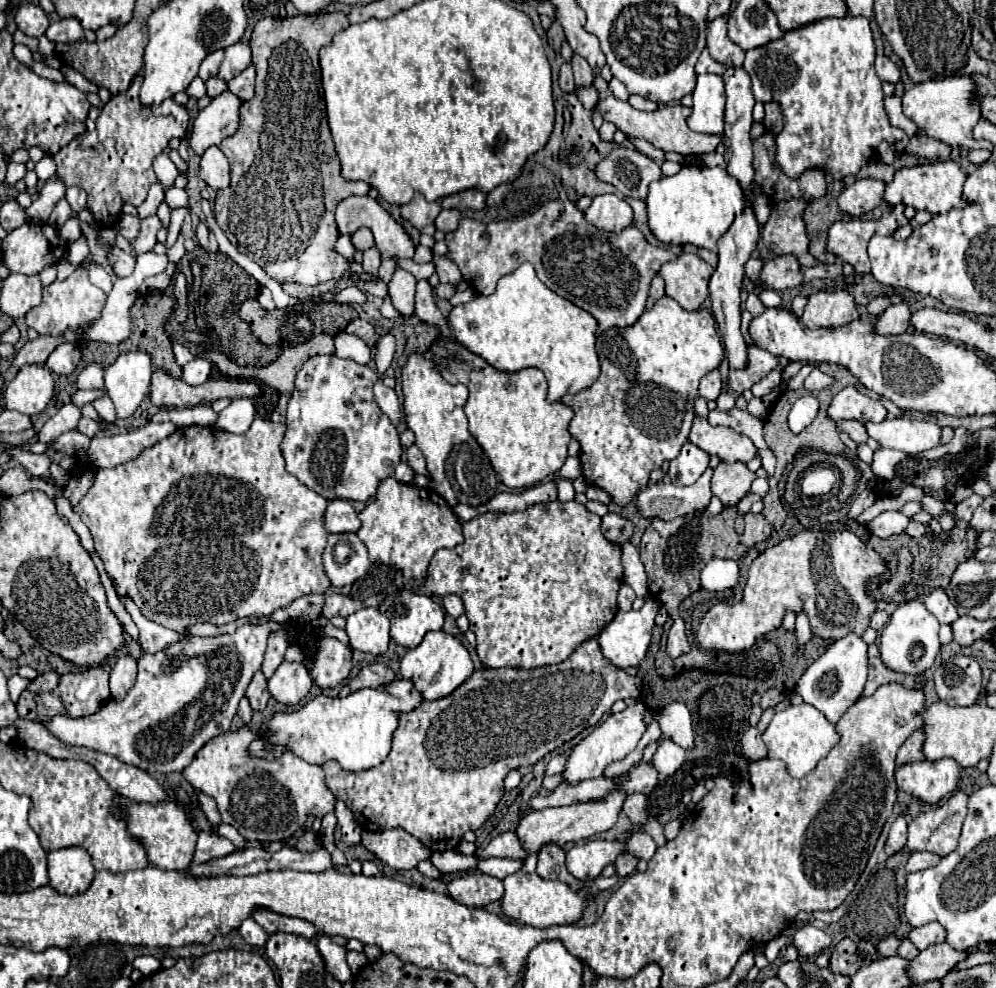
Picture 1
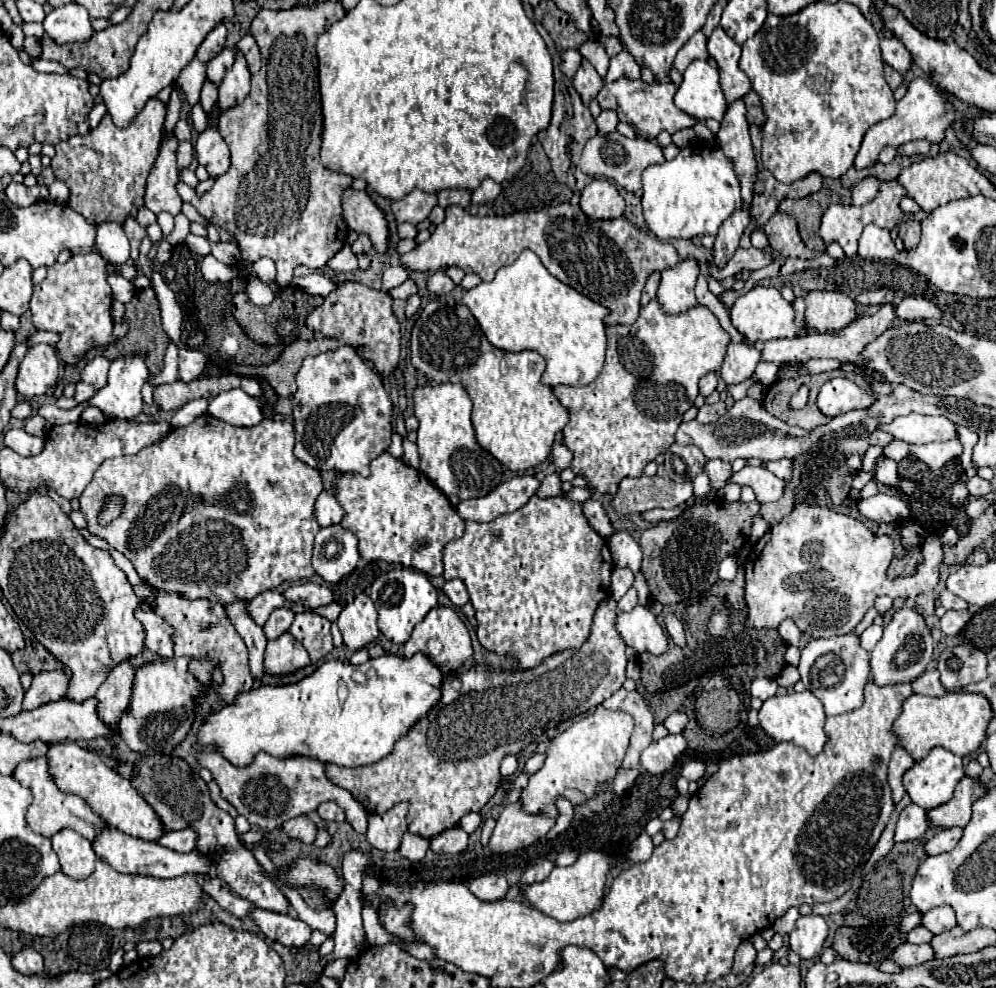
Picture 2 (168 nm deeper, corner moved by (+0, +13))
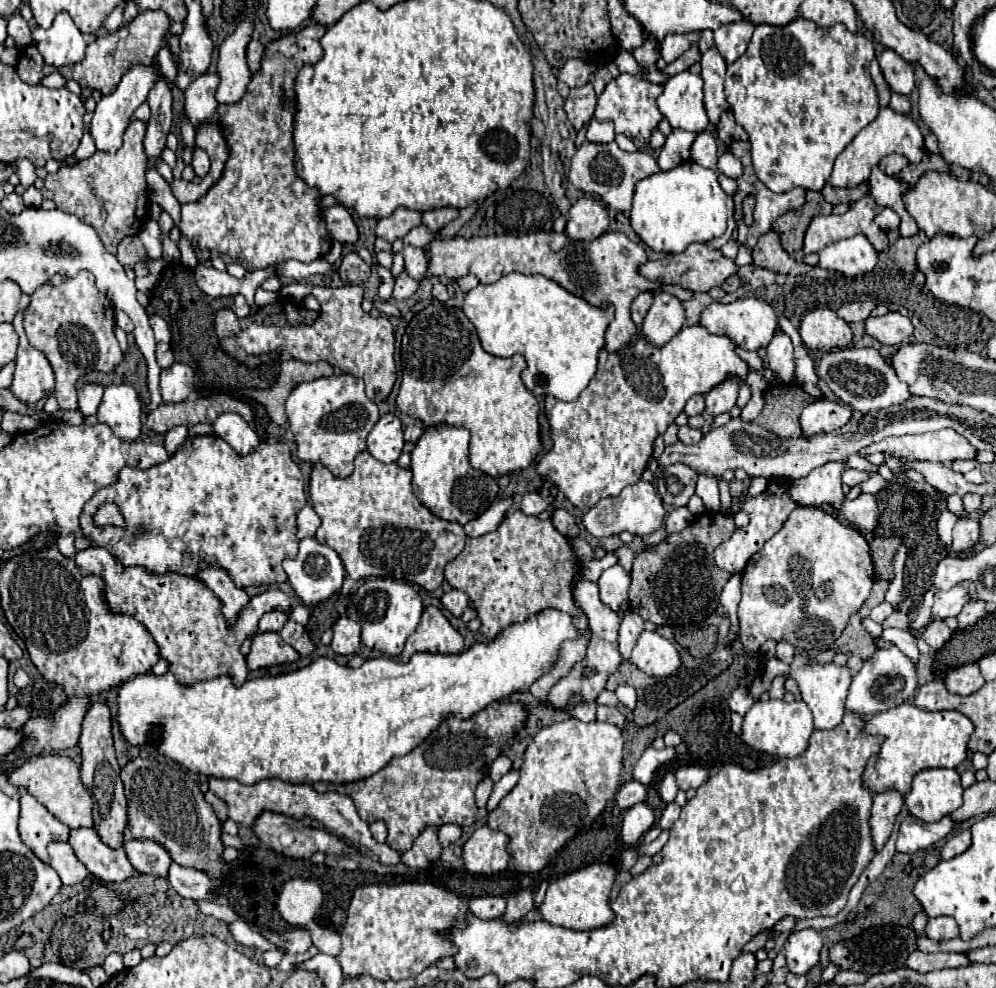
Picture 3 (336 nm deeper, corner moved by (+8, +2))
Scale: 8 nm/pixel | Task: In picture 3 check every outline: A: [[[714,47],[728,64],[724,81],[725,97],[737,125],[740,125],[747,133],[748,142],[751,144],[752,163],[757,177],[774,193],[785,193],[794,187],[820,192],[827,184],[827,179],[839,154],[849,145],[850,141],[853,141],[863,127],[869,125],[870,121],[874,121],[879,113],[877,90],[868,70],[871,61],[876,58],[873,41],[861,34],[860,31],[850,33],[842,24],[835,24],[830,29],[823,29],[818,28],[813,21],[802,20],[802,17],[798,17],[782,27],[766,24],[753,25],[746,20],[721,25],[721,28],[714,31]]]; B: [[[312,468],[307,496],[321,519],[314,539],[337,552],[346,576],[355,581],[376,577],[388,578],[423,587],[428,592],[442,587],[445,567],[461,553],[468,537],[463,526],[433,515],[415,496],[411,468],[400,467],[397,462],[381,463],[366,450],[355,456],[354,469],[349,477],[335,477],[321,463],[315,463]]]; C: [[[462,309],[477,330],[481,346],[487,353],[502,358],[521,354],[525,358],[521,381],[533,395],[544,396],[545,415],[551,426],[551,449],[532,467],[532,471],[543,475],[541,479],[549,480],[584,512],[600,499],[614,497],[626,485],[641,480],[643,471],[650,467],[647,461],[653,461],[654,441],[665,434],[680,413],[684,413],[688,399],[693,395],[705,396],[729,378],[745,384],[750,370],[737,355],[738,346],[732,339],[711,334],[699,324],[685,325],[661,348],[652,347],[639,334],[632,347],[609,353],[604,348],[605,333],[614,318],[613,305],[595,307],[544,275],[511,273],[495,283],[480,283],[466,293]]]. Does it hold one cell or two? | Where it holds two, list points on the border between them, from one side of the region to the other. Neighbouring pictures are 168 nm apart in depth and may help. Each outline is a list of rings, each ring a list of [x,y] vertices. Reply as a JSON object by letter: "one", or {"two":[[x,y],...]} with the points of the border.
{"A":{"two":[[754,25],[746,48],[733,62],[728,64]]},"B":"one","C":{"two":[[603,347],[598,353],[594,374],[575,398],[565,401],[549,394],[544,396]]}}

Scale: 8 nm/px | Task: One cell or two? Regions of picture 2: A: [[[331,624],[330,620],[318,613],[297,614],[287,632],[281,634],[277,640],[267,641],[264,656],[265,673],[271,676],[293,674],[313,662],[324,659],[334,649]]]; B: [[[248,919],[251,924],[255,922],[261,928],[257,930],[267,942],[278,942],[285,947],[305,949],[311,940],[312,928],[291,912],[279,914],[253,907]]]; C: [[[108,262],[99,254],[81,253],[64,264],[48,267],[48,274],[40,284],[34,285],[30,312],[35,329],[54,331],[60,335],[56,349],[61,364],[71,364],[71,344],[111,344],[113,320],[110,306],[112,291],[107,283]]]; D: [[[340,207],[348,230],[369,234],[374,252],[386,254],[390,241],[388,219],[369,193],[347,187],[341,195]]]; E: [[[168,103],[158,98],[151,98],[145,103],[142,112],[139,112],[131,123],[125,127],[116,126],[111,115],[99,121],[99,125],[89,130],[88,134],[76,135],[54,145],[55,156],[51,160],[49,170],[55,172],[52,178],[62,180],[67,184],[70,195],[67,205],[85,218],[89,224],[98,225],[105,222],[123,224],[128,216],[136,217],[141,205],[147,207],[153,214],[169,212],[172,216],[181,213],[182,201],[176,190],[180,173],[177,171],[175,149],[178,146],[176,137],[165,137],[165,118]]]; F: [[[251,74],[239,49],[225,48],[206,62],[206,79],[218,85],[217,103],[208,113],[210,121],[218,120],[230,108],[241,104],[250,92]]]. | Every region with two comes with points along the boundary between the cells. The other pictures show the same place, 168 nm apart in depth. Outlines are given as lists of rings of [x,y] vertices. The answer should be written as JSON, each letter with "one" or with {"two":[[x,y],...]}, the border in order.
{"A":{"two":[[287,631],[302,645],[312,662]]},"B":"one","C":"one","D":"one","E":{"two":[[164,135],[155,164],[146,177],[143,194],[144,204]]},"F":{"two":[[236,49],[235,60],[224,73],[218,85]]}}

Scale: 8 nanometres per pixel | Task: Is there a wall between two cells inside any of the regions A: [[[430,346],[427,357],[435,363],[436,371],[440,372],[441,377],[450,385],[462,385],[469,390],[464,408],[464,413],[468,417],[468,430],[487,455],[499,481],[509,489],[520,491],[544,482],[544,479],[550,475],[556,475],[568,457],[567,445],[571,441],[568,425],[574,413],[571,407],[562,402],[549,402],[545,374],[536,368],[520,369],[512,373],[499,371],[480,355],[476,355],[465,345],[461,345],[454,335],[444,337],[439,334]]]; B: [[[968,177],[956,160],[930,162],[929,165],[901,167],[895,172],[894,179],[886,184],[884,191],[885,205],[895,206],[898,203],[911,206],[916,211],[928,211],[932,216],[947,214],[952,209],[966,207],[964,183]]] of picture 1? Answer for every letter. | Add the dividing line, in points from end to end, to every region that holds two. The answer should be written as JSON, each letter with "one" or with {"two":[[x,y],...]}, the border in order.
{"A":"one","B":"one"}

